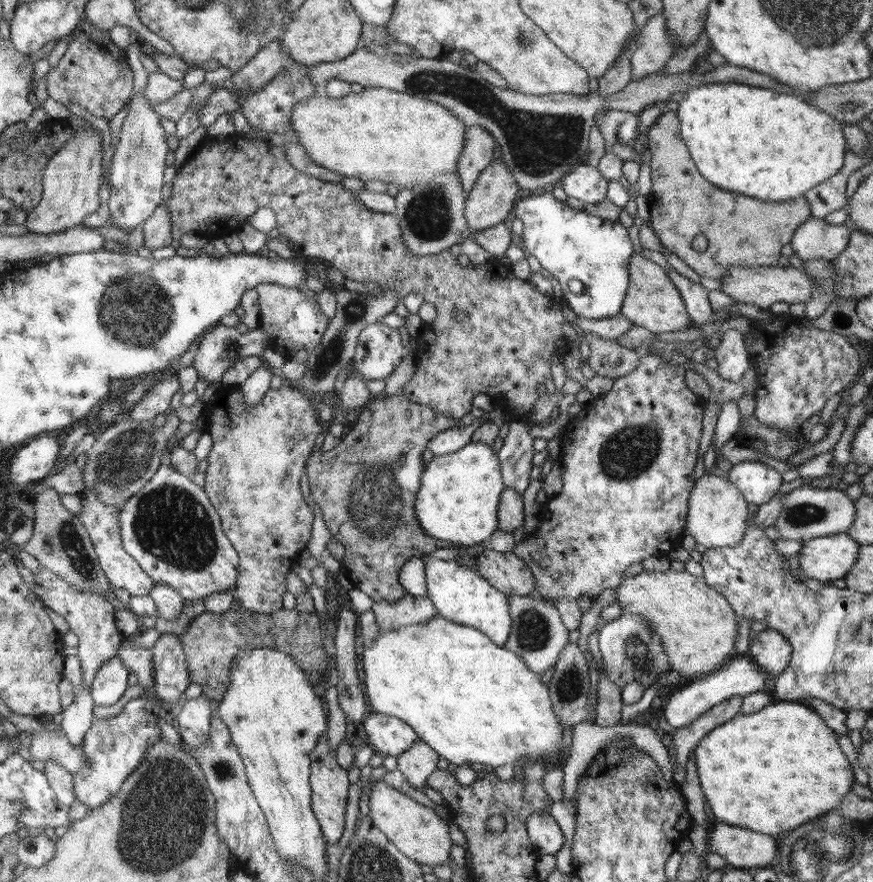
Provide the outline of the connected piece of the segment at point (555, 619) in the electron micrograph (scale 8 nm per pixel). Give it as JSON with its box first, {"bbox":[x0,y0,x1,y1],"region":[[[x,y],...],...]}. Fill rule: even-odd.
{"bbox":[503,595,569,672],"region":[[[529,595],[508,596],[508,605],[512,628],[503,647],[522,657],[532,672],[546,672],[548,668],[555,666],[562,648],[569,642],[569,630],[562,622],[559,610],[552,603],[544,599],[535,600]]]}

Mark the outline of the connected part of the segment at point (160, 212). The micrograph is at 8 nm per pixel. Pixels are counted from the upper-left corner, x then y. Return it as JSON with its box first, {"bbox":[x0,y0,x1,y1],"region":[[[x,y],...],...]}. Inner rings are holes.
{"bbox":[142,203,172,250],"region":[[[160,203],[157,209],[142,224],[144,246],[150,250],[170,246],[172,238],[172,215],[166,211],[166,205]]]}

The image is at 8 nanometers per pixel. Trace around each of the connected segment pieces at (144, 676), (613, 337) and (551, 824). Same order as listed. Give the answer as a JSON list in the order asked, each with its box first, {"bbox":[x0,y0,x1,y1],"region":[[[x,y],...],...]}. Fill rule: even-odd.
[{"bbox":[118,637,154,692],"region":[[[123,637],[118,658],[130,673],[137,676],[141,687],[148,692],[154,689],[154,655],[150,649],[134,648],[132,642]]]},{"bbox":[576,314,632,341],"region":[[[621,314],[612,317],[600,319],[588,319],[579,317],[576,320],[576,328],[582,334],[593,335],[608,341],[617,341],[617,339],[625,334],[632,324]]]},{"bbox":[526,811,565,855],"region":[[[536,811],[526,819],[530,843],[543,855],[556,855],[565,844],[565,836],[549,812]]]}]

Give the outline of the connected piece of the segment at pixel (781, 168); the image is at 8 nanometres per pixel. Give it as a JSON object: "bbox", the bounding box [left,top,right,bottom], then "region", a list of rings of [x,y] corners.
{"bbox":[676,84,847,202],"region":[[[704,84],[686,92],[676,111],[680,134],[700,174],[718,188],[766,202],[803,196],[844,166],[847,142],[840,121],[797,96],[745,84]]]}

